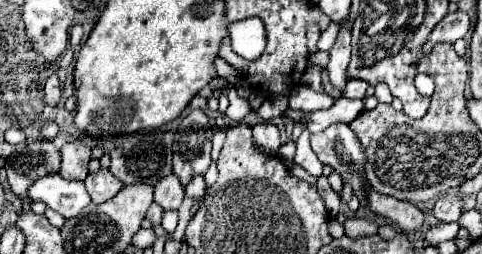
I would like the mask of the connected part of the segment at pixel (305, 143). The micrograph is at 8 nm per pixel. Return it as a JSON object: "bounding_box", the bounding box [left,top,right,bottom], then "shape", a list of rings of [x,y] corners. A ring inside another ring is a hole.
{"bounding_box":[294,123,324,177],"shape":[[[300,123],[300,125],[304,127],[304,133],[296,139],[296,157],[294,157],[294,163],[302,165],[314,177],[320,177],[324,165],[316,159],[312,147],[310,147],[310,131],[306,129],[306,123]]]}

